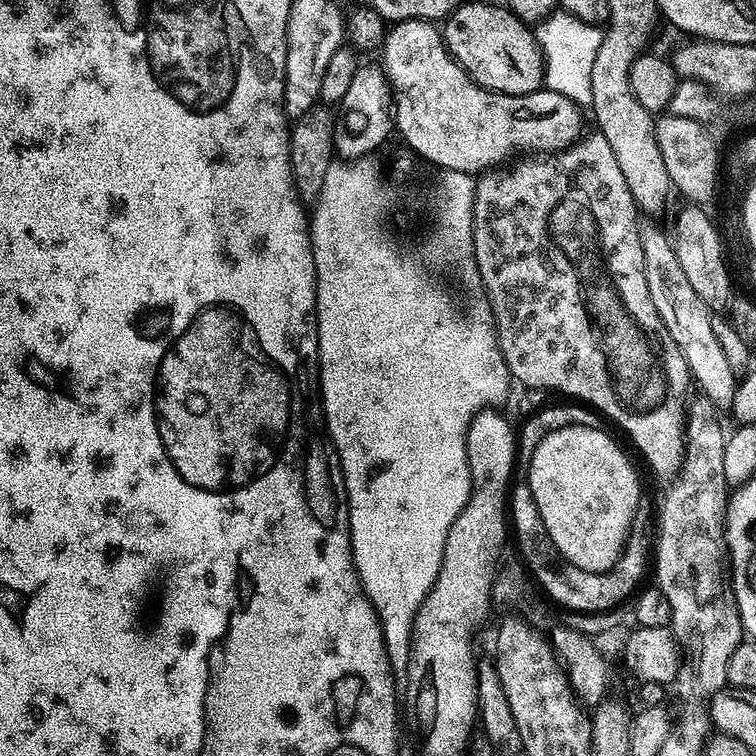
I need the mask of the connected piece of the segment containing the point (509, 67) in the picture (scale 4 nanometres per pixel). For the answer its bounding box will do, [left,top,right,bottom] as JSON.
[442,2,544,96]

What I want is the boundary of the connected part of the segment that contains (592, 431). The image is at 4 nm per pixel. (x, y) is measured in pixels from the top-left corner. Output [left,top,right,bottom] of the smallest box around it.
[526,424,642,572]

